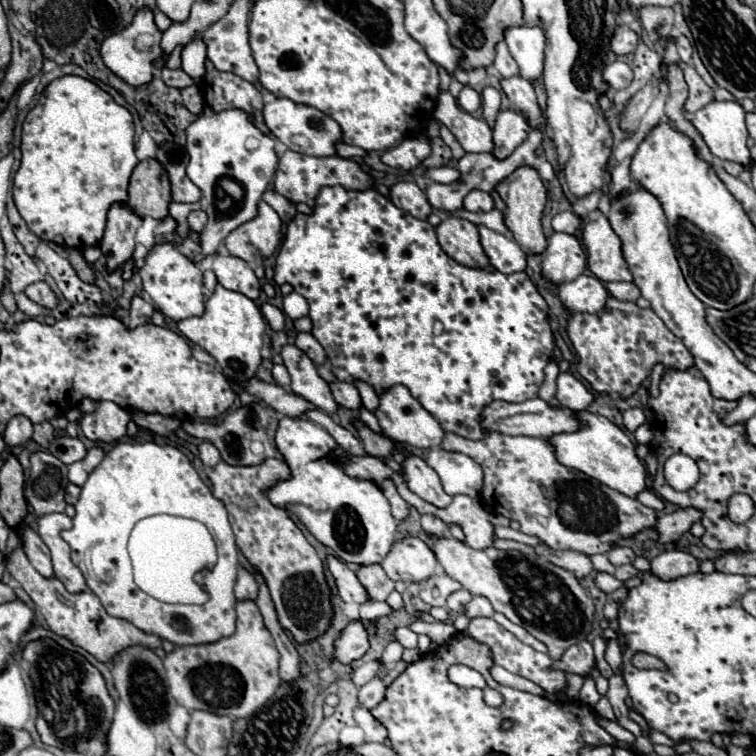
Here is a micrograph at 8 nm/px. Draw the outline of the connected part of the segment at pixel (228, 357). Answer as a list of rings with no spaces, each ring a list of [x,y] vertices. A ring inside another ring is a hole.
[[[216,286],[214,294],[206,300],[206,310],[200,318],[186,318],[176,322],[178,330],[194,344],[202,346],[220,366],[220,372],[232,382],[242,384],[246,380],[252,380],[256,374],[262,356],[260,350],[264,346],[264,334],[266,334],[266,320],[260,312],[260,308],[246,298],[240,292],[232,292]]]

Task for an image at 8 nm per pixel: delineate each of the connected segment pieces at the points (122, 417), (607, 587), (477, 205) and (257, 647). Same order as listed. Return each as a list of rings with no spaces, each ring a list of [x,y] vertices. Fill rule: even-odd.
[[[98,402],[96,412],[82,414],[80,428],[92,442],[118,442],[126,436],[130,414],[114,402]]]
[[[596,574],[594,578],[594,584],[604,592],[604,594],[610,594],[614,590],[618,590],[622,586],[622,582],[618,578],[614,578],[612,574]]]
[[[470,190],[470,194],[464,198],[464,208],[470,212],[490,212],[494,208],[494,198],[490,192]]]
[[[238,602],[236,612],[238,626],[230,638],[222,638],[214,644],[182,646],[164,658],[170,692],[180,706],[188,710],[206,710],[236,720],[250,716],[256,708],[266,704],[266,700],[270,700],[280,686],[280,654],[262,622],[256,602]]]

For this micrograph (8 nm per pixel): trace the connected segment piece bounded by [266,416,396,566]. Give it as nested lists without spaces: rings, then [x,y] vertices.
[[[280,418],[274,440],[284,462],[290,466],[290,478],[270,486],[266,490],[268,500],[298,516],[308,532],[332,548],[344,562],[362,566],[382,562],[394,542],[396,520],[390,514],[390,504],[380,486],[372,480],[346,476],[342,464],[332,458],[338,442],[324,428],[306,418]]]

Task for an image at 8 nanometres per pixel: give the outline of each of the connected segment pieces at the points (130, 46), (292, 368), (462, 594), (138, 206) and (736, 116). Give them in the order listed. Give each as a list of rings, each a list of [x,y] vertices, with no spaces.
[[[140,8],[128,28],[123,29],[118,34],[108,36],[102,42],[100,54],[102,54],[102,60],[106,62],[106,66],[116,76],[120,76],[126,84],[130,84],[130,86],[150,84],[154,78],[154,60],[164,56],[164,52],[160,48],[160,38],[162,38],[162,32],[158,30],[158,26],[154,22],[154,10]]]
[[[296,346],[282,348],[282,360],[292,376],[292,392],[306,398],[310,404],[326,414],[338,412],[338,402],[334,400],[328,384],[318,376],[314,362]]]
[[[458,590],[454,594],[450,594],[448,598],[448,608],[454,612],[454,614],[464,614],[464,606],[472,600],[472,594],[468,590]]]
[[[146,158],[138,162],[130,176],[128,206],[138,216],[164,218],[168,216],[170,202],[170,182],[162,164],[158,164],[156,158]]]
[[[712,100],[692,118],[692,124],[702,134],[710,152],[722,160],[750,164],[750,150],[746,146],[748,130],[744,124],[744,108],[738,102]]]

